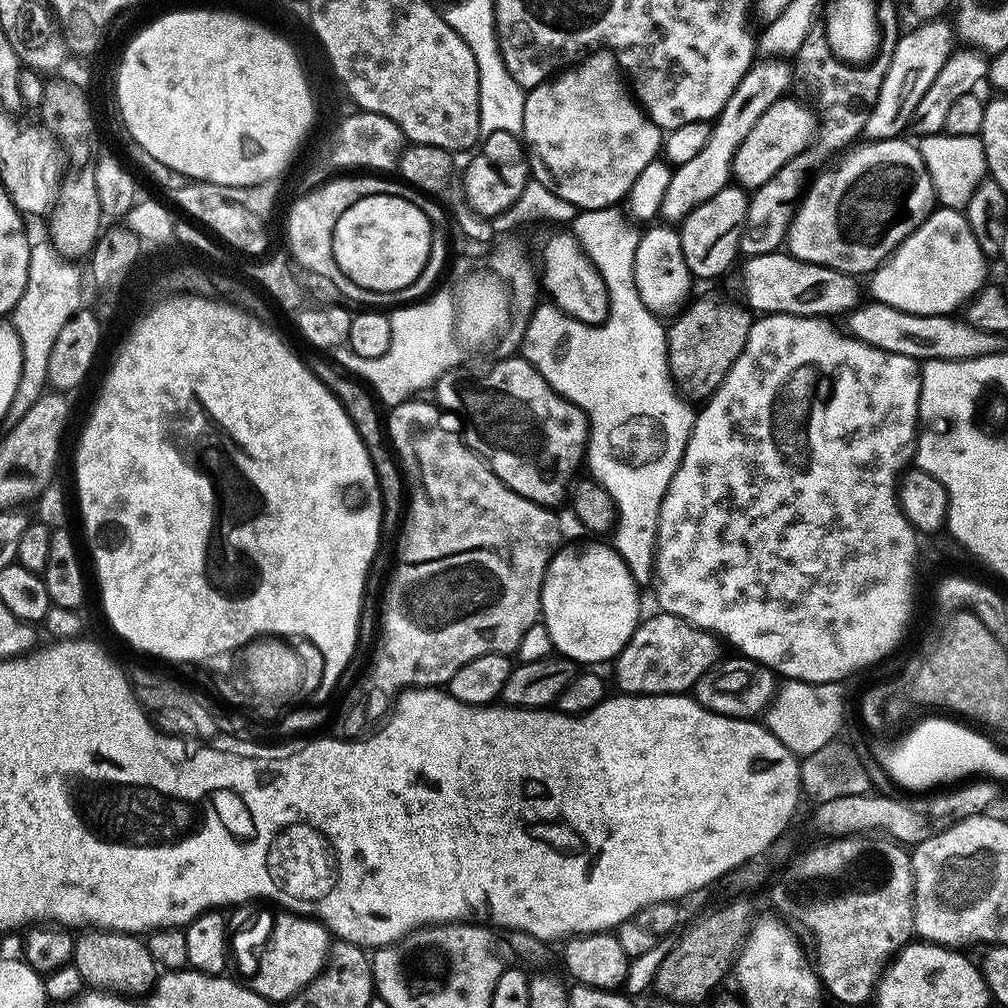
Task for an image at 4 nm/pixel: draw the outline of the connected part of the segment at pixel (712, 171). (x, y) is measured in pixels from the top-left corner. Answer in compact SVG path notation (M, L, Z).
M764 63L768 64L760 66L758 64L749 69L742 78L742 82L738 82L734 94L726 102L726 106L715 121L714 127L708 135L706 146L702 146L702 150L698 150L698 154L694 154L694 158L690 158L690 162L679 165L673 171L670 184L662 195L658 213L659 219L664 219L661 221L672 226L679 225L699 204L706 202L706 198L714 198L714 194L718 194L718 190L729 187L732 155L735 154L742 138L752 128L757 118L775 100L781 99L790 88L791 73L787 63Z

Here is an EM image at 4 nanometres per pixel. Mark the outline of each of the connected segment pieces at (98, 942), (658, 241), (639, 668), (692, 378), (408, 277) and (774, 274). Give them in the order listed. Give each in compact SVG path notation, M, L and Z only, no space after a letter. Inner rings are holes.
M88 930L85 931L84 933L81 933L74 942L73 945L73 959L72 963L75 965L76 969L82 976L85 985L87 987L94 987L91 989L94 989L95 991L98 992L105 992L108 994L115 994L118 996L124 996L120 994L144 994L147 995L154 987L155 983L158 979L158 965L156 964L153 956L151 956L151 952L148 950L147 943L141 938L138 937L137 935L131 934L131 933L120 933L120 932L106 932L103 930Z
M668 226L660 227L664 228L652 228L640 237L634 254L634 282L646 310L653 312L657 318L672 318L689 303L694 277L682 254L679 231Z
M657 611L656 616L641 619L636 625L630 642L620 651L614 661L616 667L616 684L621 693L634 696L675 696L695 689L697 682L711 668L716 667L722 659L721 641L705 628L695 628L690 622L678 618L669 612Z
M698 296L687 305L666 331L668 366L679 395L689 401L704 402L724 381L738 354L742 354L752 329L753 317L744 316L746 308L743 303L727 304L720 296Z
M378 194L377 196L367 196L342 218L334 226L332 235L332 259L335 267L340 267L340 272L348 280L353 280L365 293L378 292L389 293L402 290L408 287L419 276L419 272L426 266L428 255L431 254L431 242L434 237L434 225L432 221L422 214L418 206L414 206L412 200L404 194Z
M784 250L749 255L744 266L744 296L747 307L756 314L781 314L784 316L819 316L836 318L839 312L847 313L861 303L860 284L851 272L839 272L826 266L797 260Z

